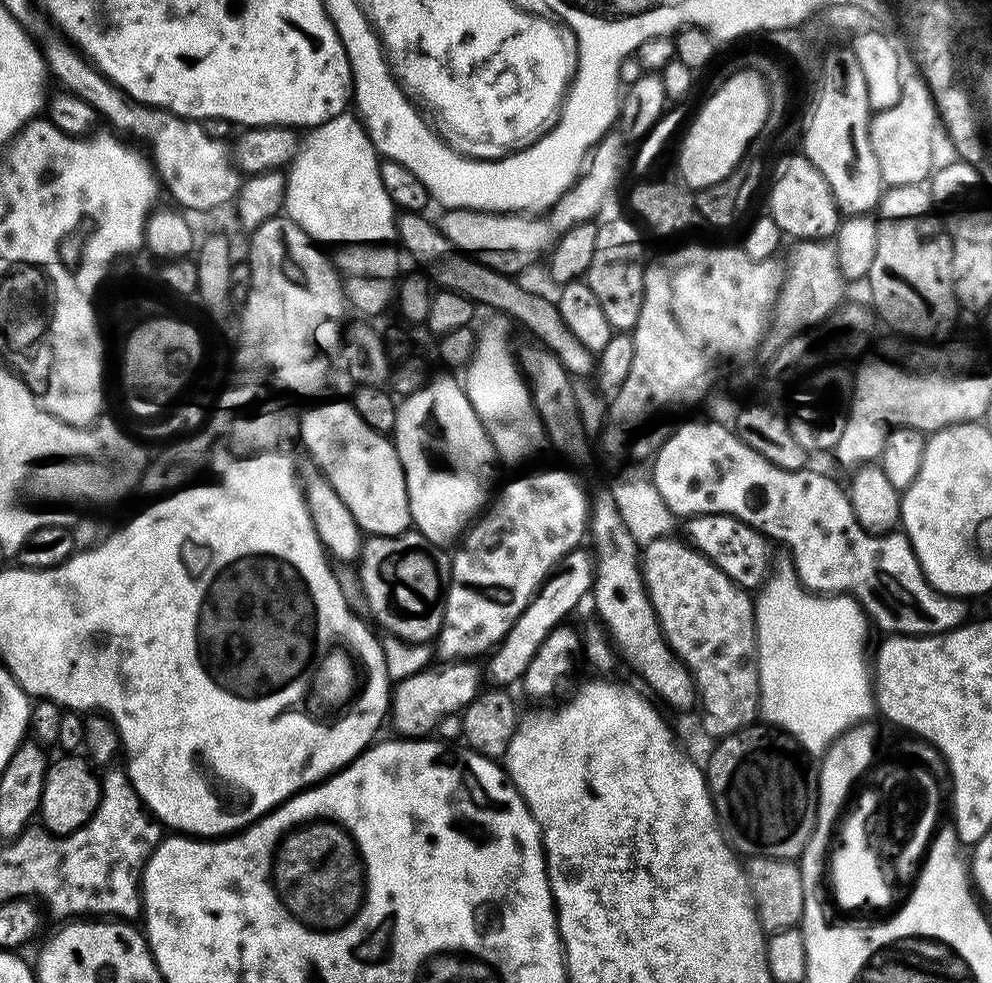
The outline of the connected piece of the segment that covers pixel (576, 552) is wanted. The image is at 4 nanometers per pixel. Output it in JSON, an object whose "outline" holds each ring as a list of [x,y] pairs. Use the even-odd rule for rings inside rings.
{"outline":[[[587,547],[573,548],[560,559],[558,570],[553,571],[548,579],[541,584],[531,602],[518,614],[514,626],[504,635],[503,640],[496,645],[494,651],[487,657],[486,676],[493,680],[496,686],[512,686],[515,682],[523,681],[526,666],[530,666],[534,654],[538,654],[538,646],[546,642],[546,638],[565,623],[564,620],[580,603],[585,603],[591,593],[596,566],[594,557]]]}

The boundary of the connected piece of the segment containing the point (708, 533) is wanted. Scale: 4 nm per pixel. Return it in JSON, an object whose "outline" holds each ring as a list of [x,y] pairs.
{"outline":[[[712,512],[709,516],[691,517],[687,524],[686,536],[692,547],[699,549],[703,556],[717,564],[739,588],[756,590],[768,579],[774,555],[768,549],[769,537],[763,536],[756,528],[751,528],[738,518],[717,512]]]}

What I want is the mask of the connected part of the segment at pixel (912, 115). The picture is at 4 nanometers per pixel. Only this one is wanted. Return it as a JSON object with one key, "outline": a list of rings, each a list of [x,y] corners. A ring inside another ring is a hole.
{"outline":[[[918,74],[904,76],[902,94],[898,102],[889,108],[881,108],[873,115],[870,142],[874,146],[874,154],[878,154],[878,167],[882,170],[885,185],[897,188],[911,184],[924,184],[934,171],[932,159],[936,156],[936,132],[938,136],[938,117],[926,82]]]}

